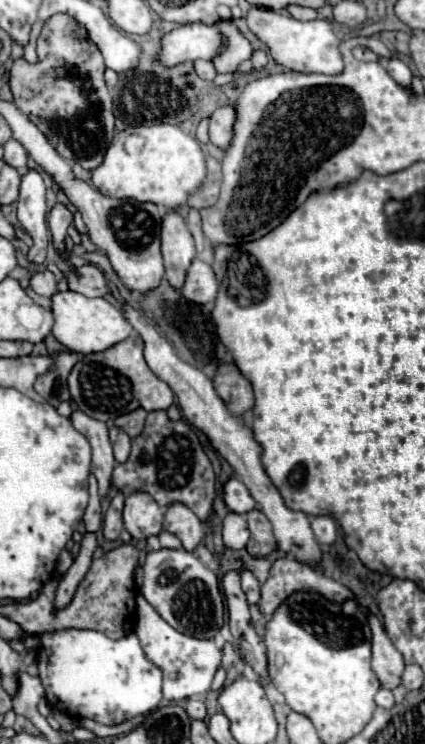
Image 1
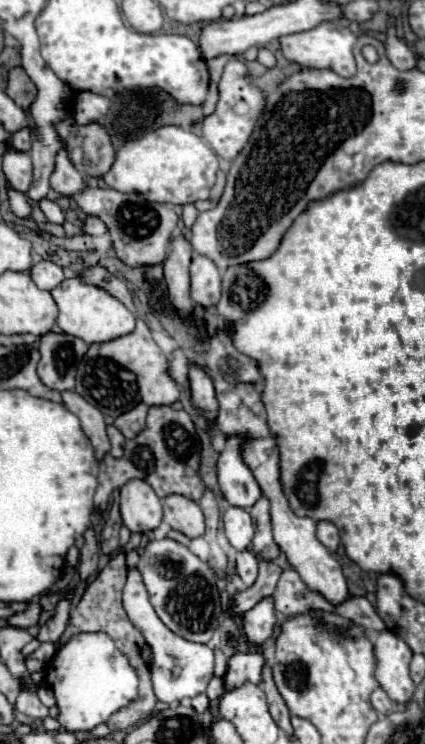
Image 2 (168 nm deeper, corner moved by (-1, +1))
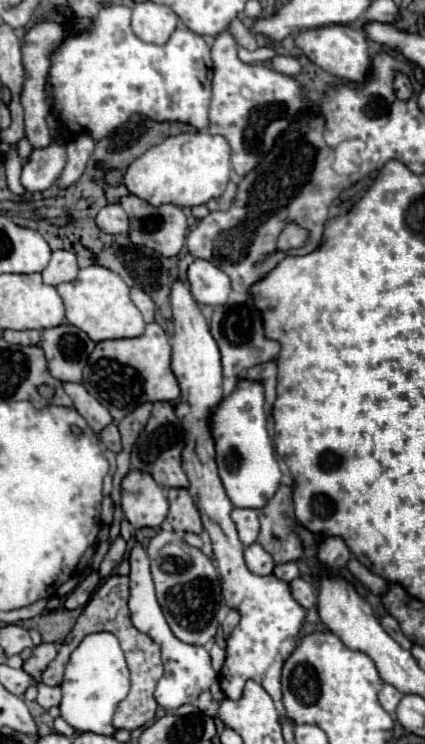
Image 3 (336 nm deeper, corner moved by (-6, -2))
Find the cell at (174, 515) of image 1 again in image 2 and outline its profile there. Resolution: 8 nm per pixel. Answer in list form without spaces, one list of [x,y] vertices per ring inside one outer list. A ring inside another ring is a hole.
[[[172,494],[164,498],[164,520],[188,538],[204,536],[204,514],[198,502]]]

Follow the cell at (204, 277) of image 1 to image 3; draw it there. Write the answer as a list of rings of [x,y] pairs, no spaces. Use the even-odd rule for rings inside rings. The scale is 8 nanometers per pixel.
[[[195,259],[187,269],[191,295],[201,305],[223,305],[229,299],[231,283],[227,275],[205,259]]]

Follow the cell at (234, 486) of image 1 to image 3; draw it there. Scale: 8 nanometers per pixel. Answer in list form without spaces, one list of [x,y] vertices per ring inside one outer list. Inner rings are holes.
[[[237,379],[231,395],[221,399],[213,409],[209,427],[215,439],[215,461],[227,497],[235,507],[263,509],[275,495],[281,481],[281,469],[267,433],[263,381]]]

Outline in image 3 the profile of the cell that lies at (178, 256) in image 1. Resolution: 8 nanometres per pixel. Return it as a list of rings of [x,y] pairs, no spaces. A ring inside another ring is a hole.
[[[173,283],[171,305],[175,325],[171,371],[175,373],[177,383],[181,387],[181,397],[175,405],[175,415],[181,419],[185,431],[185,447],[181,453],[183,469],[189,477],[189,493],[201,513],[203,529],[209,533],[213,545],[213,557],[221,575],[225,605],[237,609],[241,615],[239,625],[233,629],[233,635],[227,641],[227,659],[219,671],[219,685],[227,699],[237,701],[241,697],[245,681],[253,679],[263,685],[263,689],[273,697],[273,701],[281,701],[281,669],[301,639],[299,635],[307,617],[307,609],[293,599],[289,583],[277,579],[275,575],[255,575],[245,565],[245,559],[241,555],[241,541],[237,537],[235,523],[229,517],[233,505],[217,475],[215,445],[209,431],[209,415],[219,403],[219,399],[223,399],[221,355],[215,347],[215,339],[209,333],[209,325],[201,315],[197,301],[189,293],[187,283]]]

